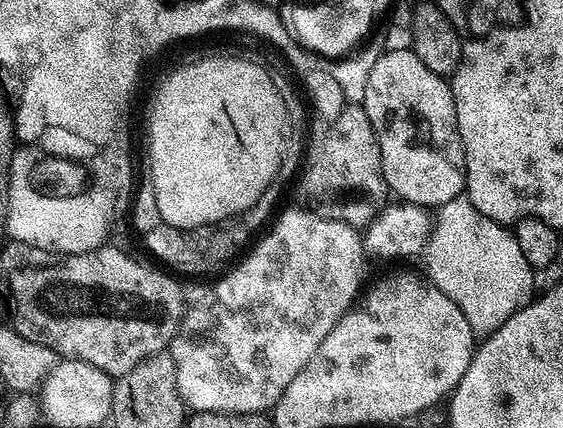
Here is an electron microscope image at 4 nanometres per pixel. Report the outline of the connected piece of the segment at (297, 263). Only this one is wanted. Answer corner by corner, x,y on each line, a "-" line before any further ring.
297,207
282,210
230,271
186,306
185,316
167,344
167,354
175,369
177,392
190,412
268,412
362,290
361,266
367,263
362,232

